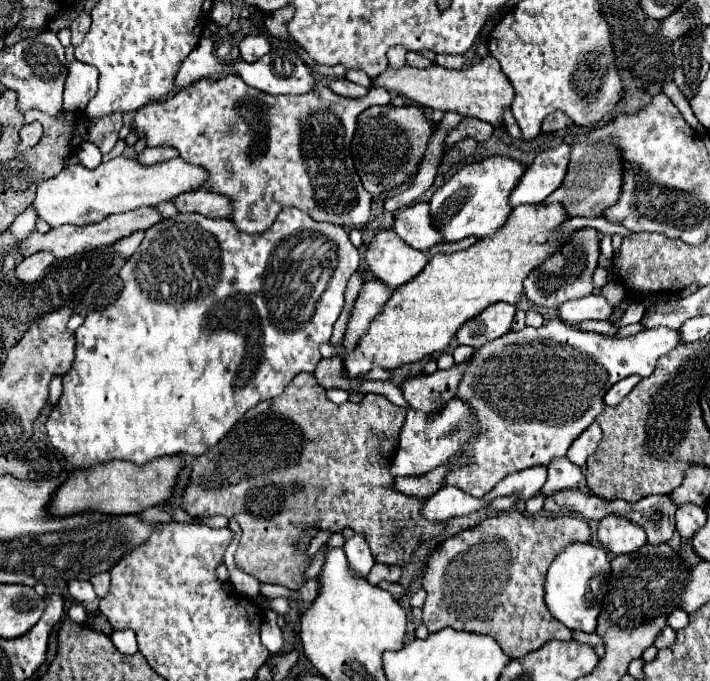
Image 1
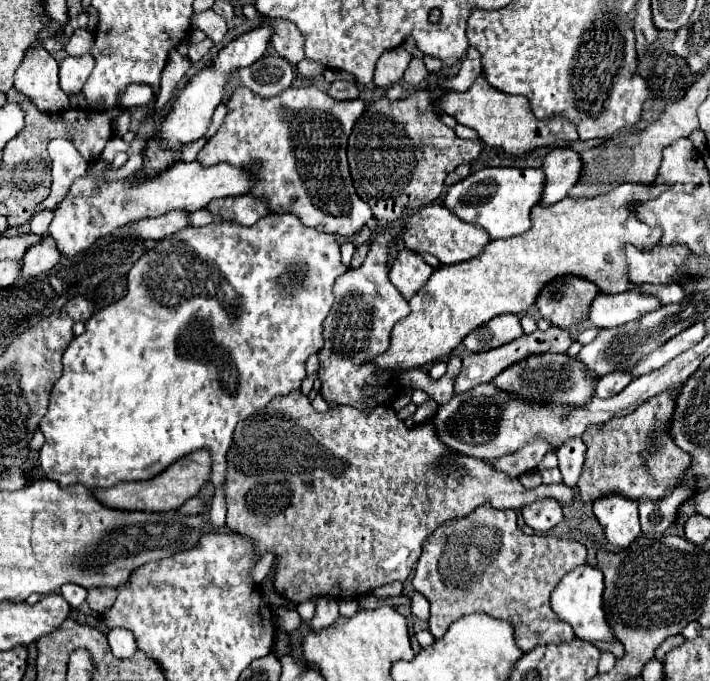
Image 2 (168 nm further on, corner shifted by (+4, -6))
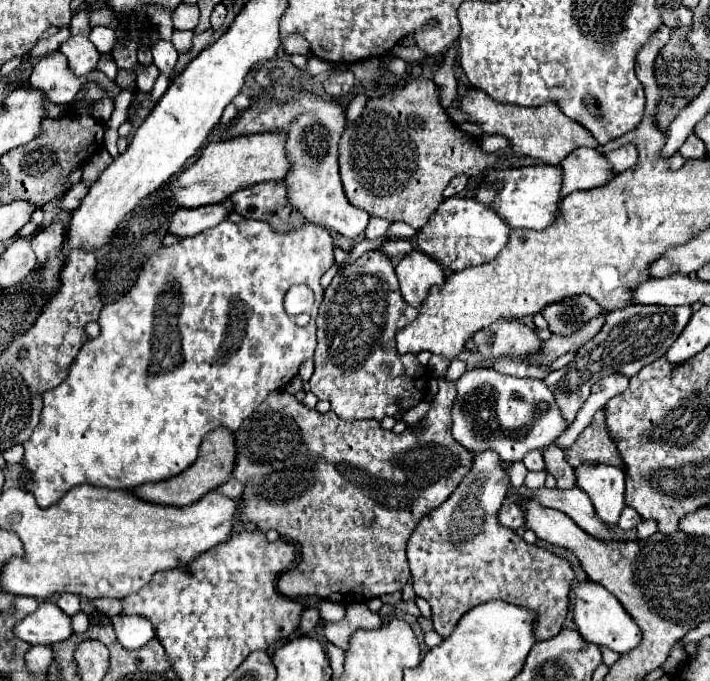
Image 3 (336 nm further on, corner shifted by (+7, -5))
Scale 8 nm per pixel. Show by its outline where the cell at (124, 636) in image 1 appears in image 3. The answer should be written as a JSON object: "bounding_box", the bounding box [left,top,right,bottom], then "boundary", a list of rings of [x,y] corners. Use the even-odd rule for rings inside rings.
{"bounding_box":[112,615,154,649],"boundary":[[[116,615],[112,617],[116,639],[124,649],[140,649],[148,639],[154,639],[152,625],[144,617],[136,615]]]}

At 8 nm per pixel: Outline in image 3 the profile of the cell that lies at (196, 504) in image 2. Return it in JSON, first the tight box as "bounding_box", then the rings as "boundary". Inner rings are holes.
{"bounding_box":[215,477,244,499],"boundary":[[[231,477],[226,483],[217,487],[215,491],[224,496],[239,499],[244,491],[244,485],[237,479],[234,479],[234,477]]]}

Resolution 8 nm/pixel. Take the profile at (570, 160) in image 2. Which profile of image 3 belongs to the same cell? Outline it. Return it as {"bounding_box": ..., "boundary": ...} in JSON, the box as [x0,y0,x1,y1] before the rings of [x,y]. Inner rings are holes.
{"bounding_box":[560,149,612,197],"boundary":[[[576,149],[562,163],[562,191],[560,197],[566,197],[580,189],[594,189],[612,179],[608,161],[596,149]]]}

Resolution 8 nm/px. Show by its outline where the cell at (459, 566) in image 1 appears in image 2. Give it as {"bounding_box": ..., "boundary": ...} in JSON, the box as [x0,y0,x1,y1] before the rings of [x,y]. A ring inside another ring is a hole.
{"bounding_box":[413,502,587,652],"boundary":[[[483,502],[467,518],[443,522],[427,538],[415,568],[413,586],[431,602],[429,630],[435,638],[443,638],[455,620],[485,612],[511,622],[519,648],[529,652],[539,644],[559,644],[575,638],[571,626],[551,610],[549,598],[559,580],[575,566],[585,564],[585,558],[587,550],[581,542],[527,536],[517,526],[515,510],[497,510],[489,502]]]}

